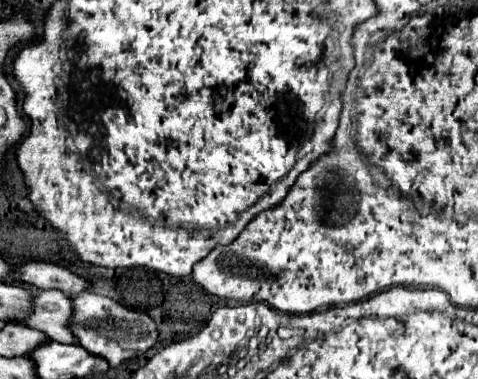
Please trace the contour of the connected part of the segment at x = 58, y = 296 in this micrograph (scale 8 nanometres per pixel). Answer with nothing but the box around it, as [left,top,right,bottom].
[24,290,76,344]

